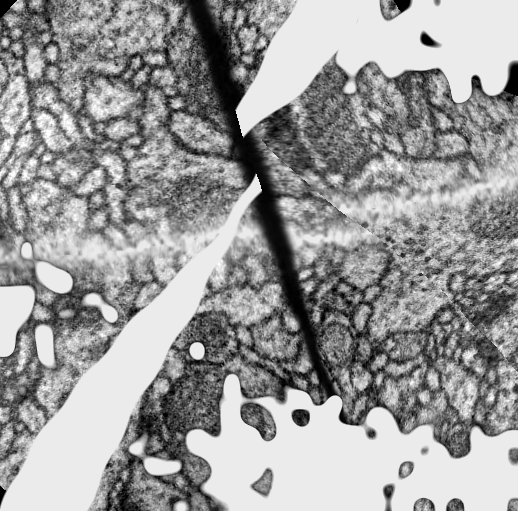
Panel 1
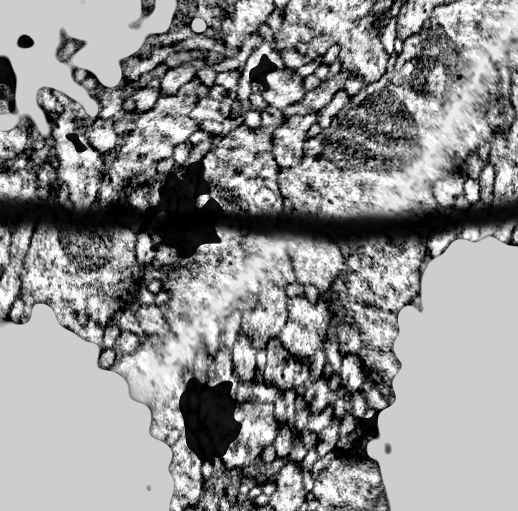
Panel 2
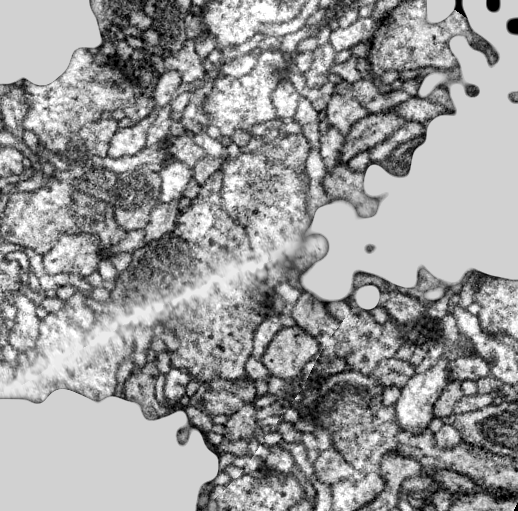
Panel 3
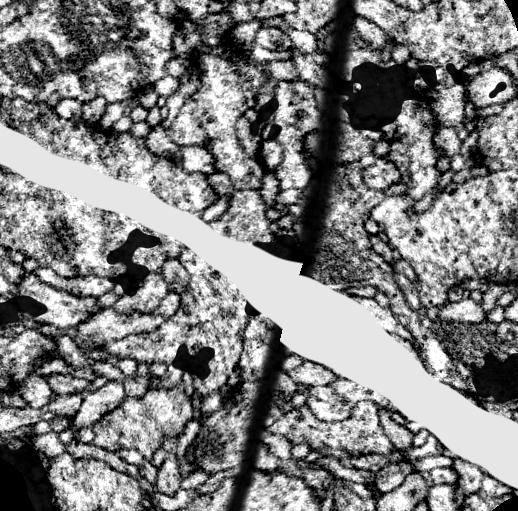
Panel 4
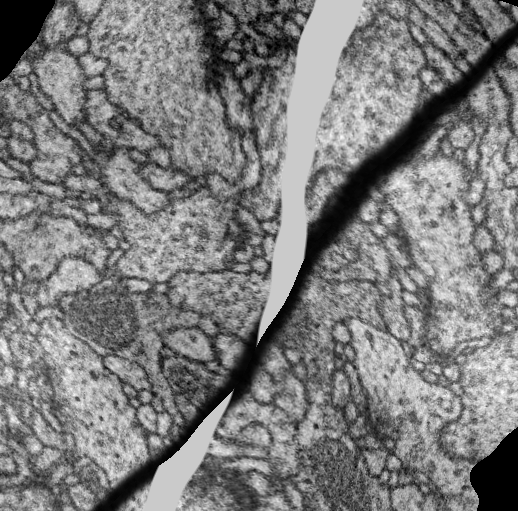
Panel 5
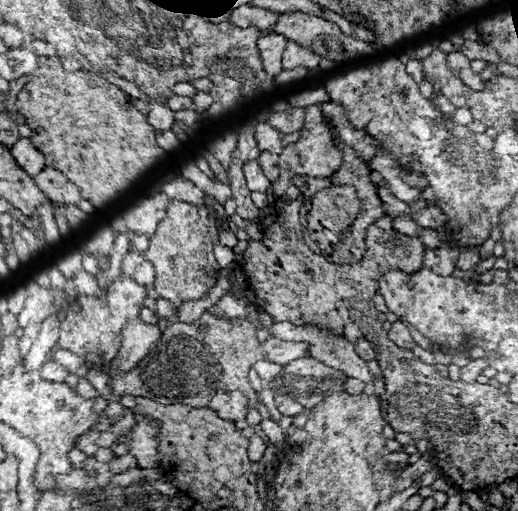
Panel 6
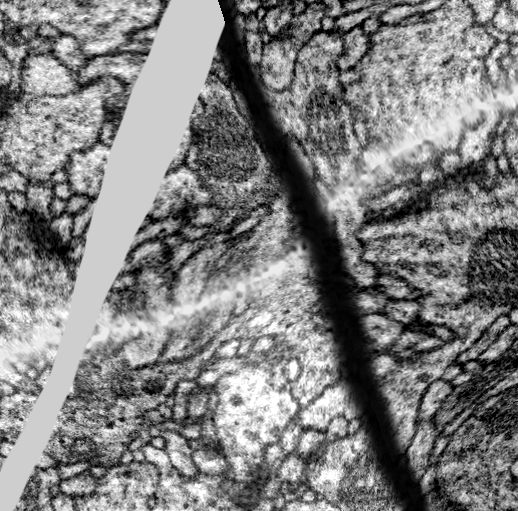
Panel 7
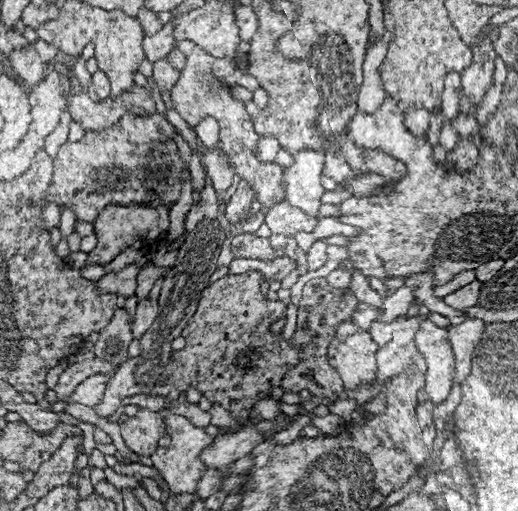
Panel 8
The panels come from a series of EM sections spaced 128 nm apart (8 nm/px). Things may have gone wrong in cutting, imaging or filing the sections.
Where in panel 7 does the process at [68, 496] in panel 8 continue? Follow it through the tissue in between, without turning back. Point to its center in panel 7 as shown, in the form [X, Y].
[85, 484]

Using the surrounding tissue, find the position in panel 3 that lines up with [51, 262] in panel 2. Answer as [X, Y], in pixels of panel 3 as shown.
[38, 210]

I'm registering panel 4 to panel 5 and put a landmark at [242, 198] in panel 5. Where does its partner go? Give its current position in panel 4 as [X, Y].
[223, 205]

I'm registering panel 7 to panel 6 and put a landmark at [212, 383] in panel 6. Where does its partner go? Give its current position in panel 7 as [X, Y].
[203, 175]

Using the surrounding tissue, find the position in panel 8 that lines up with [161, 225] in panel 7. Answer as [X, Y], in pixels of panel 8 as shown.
[120, 256]

